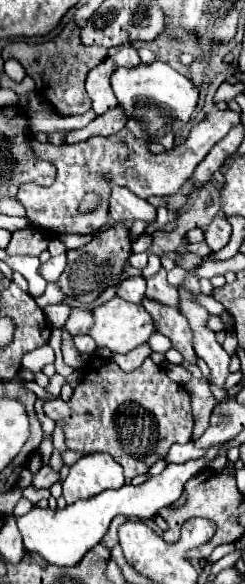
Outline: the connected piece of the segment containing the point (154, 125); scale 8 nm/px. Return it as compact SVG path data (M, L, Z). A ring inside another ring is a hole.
M154 61L150 65L140 63L138 67L132 67L132 69L118 67L118 71L114 71L112 75L112 89L118 99L118 105L124 109L126 129L138 139L156 141L164 145L166 151L174 147L174 141L172 141L174 121L188 121L198 103L198 91L190 83L190 79L180 75L168 63L162 63L162 61ZM158 133L162 141L158 141Z

